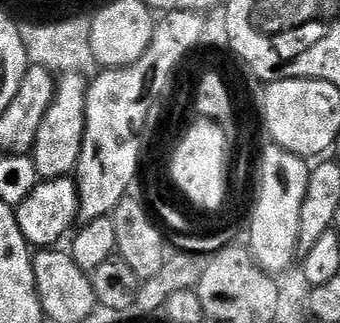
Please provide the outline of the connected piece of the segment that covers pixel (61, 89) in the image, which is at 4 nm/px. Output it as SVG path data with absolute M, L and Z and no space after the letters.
M79 74L58 75L55 84L55 95L49 104L49 112L45 112L45 120L41 120L41 128L37 128L37 140L33 151L33 161L40 179L66 178L78 167L81 156L81 144L85 136L85 104L87 103L88 79Z

